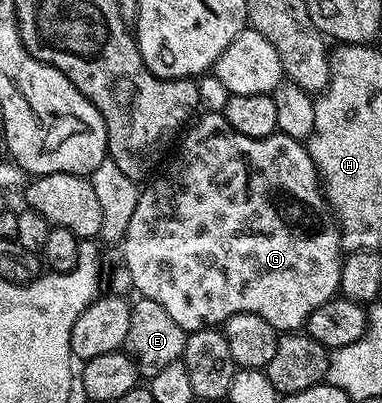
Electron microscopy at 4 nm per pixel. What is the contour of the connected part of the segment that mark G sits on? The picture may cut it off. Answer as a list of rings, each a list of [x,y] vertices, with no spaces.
[[[205,112],[203,116],[200,122],[197,120],[183,134],[184,142],[182,137],[179,142],[180,150],[177,151],[176,158],[169,163],[168,170],[157,181],[149,180],[140,189],[140,198],[134,207],[134,215],[130,215],[130,227],[126,227],[122,238],[122,246],[124,245],[122,263],[128,268],[127,277],[133,280],[133,290],[140,297],[154,299],[154,303],[162,303],[162,308],[170,314],[170,319],[174,319],[174,323],[178,323],[178,327],[182,327],[185,334],[194,333],[199,329],[223,326],[224,322],[239,313],[262,315],[262,319],[266,319],[266,323],[270,323],[270,327],[278,331],[303,330],[308,324],[310,315],[314,315],[314,311],[318,311],[324,303],[340,293],[342,263],[346,256],[342,244],[342,228],[323,191],[320,172],[312,162],[307,148],[285,133],[277,131],[271,133],[269,137],[251,137],[234,131],[234,127],[230,127],[223,113]]]

